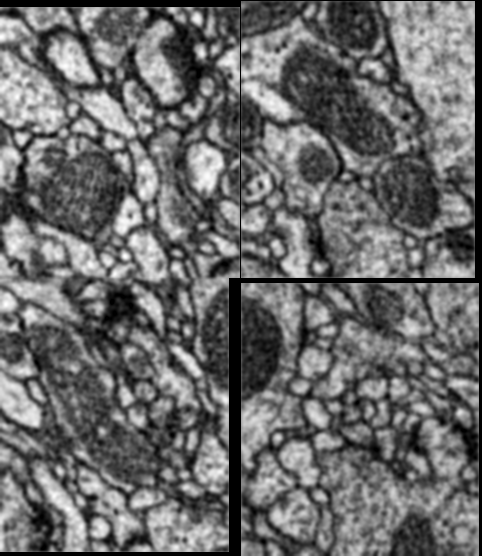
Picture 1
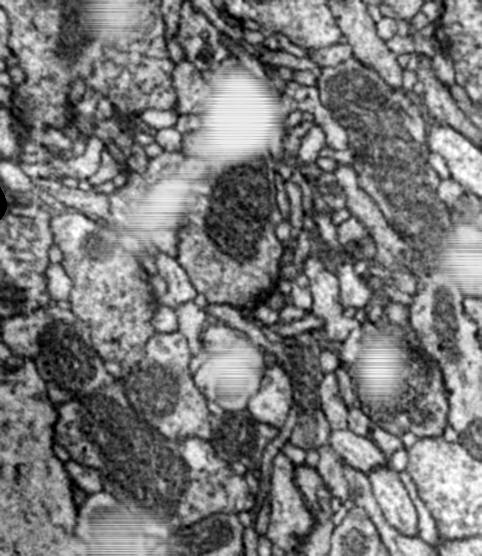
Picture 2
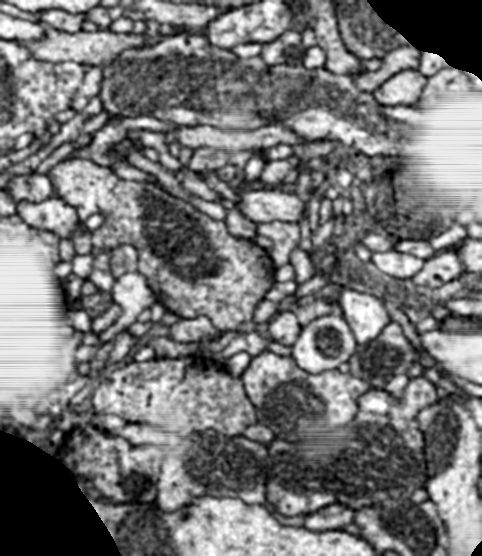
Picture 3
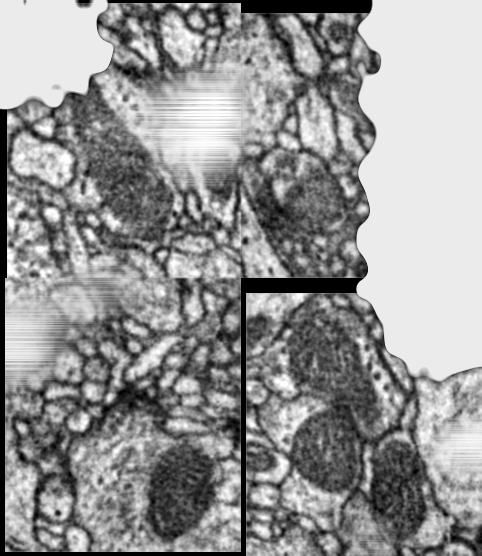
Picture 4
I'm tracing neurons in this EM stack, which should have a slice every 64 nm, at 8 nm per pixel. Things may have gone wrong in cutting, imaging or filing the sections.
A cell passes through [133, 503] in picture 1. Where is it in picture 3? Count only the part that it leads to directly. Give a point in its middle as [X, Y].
[90, 89]

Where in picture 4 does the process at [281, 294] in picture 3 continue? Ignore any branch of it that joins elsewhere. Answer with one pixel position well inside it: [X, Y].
[262, 531]

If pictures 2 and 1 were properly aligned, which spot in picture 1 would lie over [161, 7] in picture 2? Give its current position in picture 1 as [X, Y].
[333, 549]

